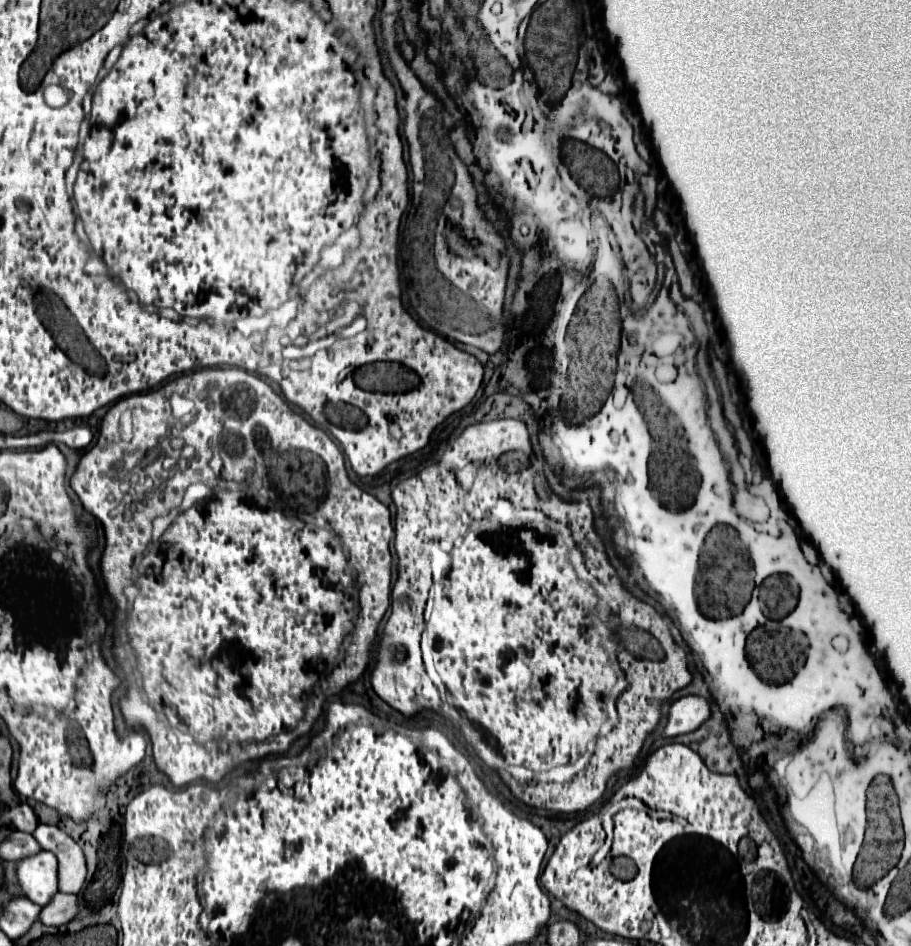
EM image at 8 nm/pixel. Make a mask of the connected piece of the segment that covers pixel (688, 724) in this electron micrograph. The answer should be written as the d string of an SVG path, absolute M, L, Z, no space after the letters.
M684 696L670 706L670 714L666 726L662 730L662 738L674 738L678 734L686 734L696 730L710 716L708 700L700 696Z

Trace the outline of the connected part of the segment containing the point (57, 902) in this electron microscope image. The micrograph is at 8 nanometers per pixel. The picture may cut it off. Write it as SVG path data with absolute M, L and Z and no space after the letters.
M54 894L38 914L38 922L44 926L62 926L76 916L76 896L72 894Z

